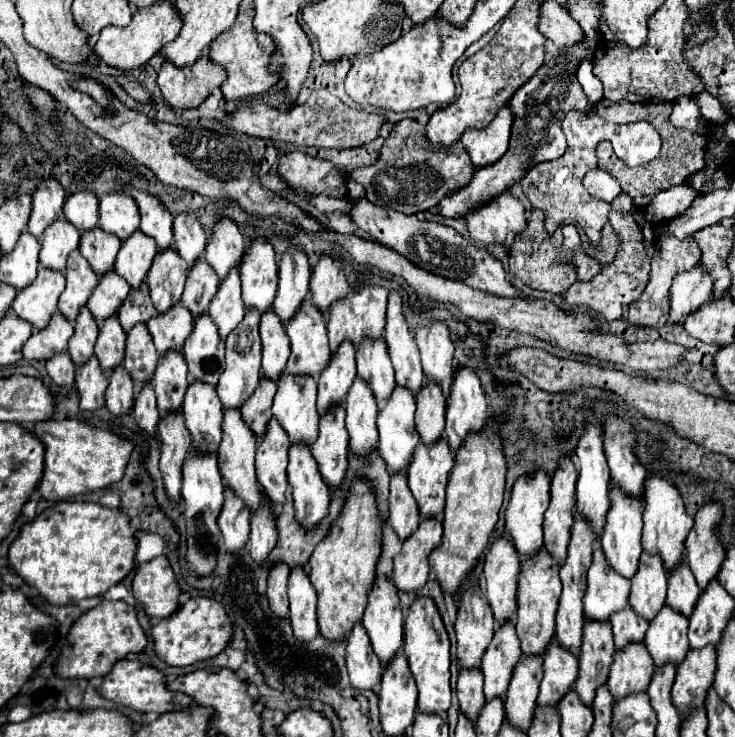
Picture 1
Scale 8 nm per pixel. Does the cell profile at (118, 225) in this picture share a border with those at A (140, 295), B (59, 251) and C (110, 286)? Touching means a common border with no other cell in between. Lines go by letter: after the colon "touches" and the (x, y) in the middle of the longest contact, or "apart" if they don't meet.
A: apart
B: apart
C: apart

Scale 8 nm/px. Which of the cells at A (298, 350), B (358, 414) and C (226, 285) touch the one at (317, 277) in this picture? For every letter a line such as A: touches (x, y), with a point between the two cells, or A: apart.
A: touches (315, 306)
B: apart
C: apart

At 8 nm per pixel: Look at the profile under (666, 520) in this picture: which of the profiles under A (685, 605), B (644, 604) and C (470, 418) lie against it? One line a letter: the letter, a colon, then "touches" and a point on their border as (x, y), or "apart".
A: touches (676, 565)
B: touches (659, 557)
C: apart

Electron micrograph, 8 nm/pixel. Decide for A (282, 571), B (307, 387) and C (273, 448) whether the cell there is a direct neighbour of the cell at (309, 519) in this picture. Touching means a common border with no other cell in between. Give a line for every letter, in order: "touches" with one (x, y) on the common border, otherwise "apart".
A: apart
B: touches (299, 444)
C: touches (287, 466)

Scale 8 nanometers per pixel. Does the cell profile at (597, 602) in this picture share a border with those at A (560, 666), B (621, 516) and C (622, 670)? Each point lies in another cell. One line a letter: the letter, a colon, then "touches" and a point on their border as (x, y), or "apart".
A: apart
B: touches (609, 562)
C: apart

